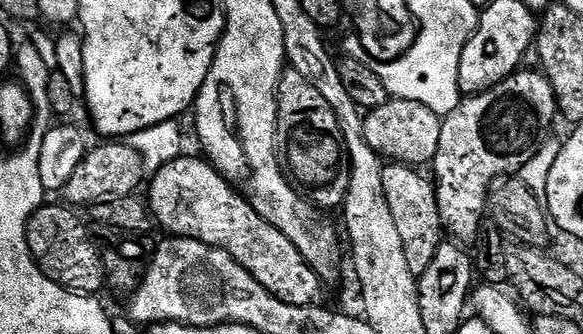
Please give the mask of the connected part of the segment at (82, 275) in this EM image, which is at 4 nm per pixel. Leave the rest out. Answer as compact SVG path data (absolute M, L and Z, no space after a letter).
M58 204L40 205L39 210L29 219L27 224L29 251L34 255L43 274L56 281L58 285L73 289L77 293L102 294L102 289L107 285L107 265L104 254L93 233L87 230L86 223L75 214L78 212L66 204Z

